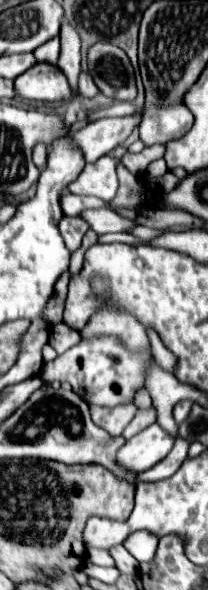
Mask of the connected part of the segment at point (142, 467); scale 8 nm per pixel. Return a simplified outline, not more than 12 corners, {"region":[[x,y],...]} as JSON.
{"region":[[154,423],[116,453],[124,471],[142,473],[170,453],[174,439]]}

